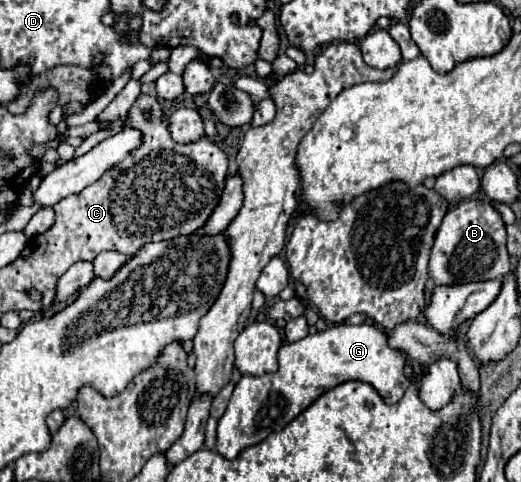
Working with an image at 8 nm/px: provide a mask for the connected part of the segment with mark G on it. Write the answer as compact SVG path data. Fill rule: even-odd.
M340 323L340 325L328 327L326 331L308 335L308 337L296 341L296 343L284 343L278 349L278 363L280 363L280 369L276 373L270 373L270 375L264 375L264 377L244 375L240 379L240 383L234 387L234 393L232 393L230 403L228 403L228 409L222 415L222 419L218 421L218 445L216 445L216 451L220 455L224 455L226 459L236 459L242 449L262 443L274 431L276 423L278 423L278 429L284 429L306 407L310 407L322 393L334 389L336 385L342 385L346 381L370 383L374 389L378 389L378 395L386 403L392 405L404 395L404 391L408 389L408 385L412 381L418 381L420 377L426 375L426 369L422 369L420 373L412 373L412 377L406 377L404 375L404 367L408 363L412 363L408 359L408 355L404 351L394 349L394 347L388 345L388 333L384 329L380 329L376 325L368 325L368 323L362 323L362 325Z

